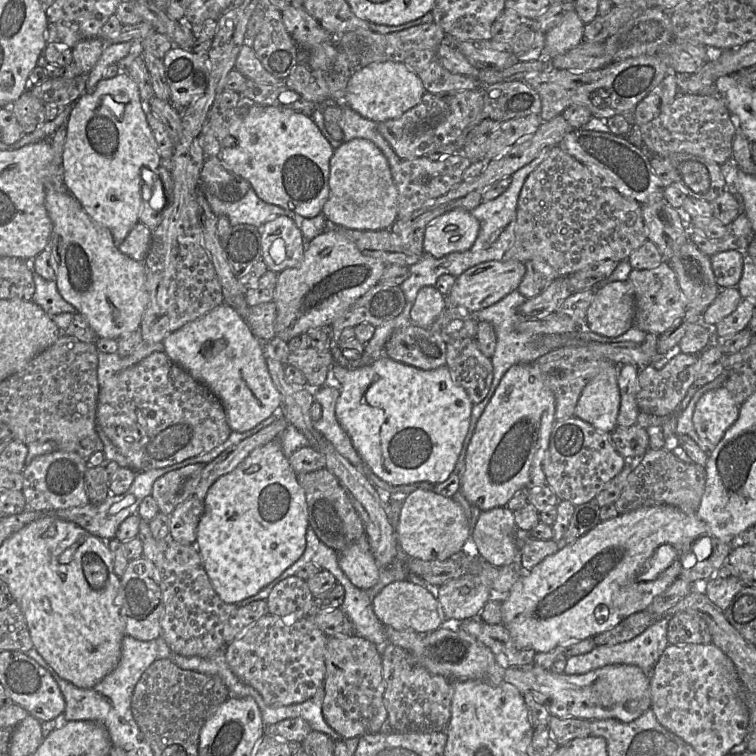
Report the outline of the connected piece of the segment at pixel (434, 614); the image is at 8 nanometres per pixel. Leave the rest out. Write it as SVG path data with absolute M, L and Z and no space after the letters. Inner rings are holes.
M408 580L386 585L372 600L372 609L385 625L400 631L414 631L428 634L441 627L444 618L436 598L436 589L427 589Z

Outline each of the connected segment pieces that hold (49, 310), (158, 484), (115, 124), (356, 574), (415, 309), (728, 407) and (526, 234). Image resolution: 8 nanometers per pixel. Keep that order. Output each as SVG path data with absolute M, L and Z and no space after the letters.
M36 273L33 278L35 292L31 301L43 308L48 315L54 316L64 312L77 313L76 309L60 295L56 281L46 280Z
M202 463L190 464L166 473L154 482L151 495L159 513L170 516L179 504L193 496L204 466Z
M118 73L113 78L101 79L92 92L83 94L67 120L63 148L64 185L94 222L110 230L117 247L140 222L143 168L155 174L161 167L157 142L148 125L146 112L135 81L126 73Z
M366 535L338 553L338 563L353 585L367 590L379 580L380 572Z
M435 286L422 287L410 312L411 324L429 329L446 307L445 296Z
M724 386L705 392L698 400L692 420L700 439L710 446L708 454L737 420L739 407Z
M559 145L526 178L518 198L515 239L502 260L522 263L531 259L547 262L558 276L569 276L604 260L622 262L647 240L642 205L605 185L589 169Z

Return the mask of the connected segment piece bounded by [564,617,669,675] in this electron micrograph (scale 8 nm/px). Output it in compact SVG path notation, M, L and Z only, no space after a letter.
M669 617L658 618L635 638L615 645L595 646L586 654L572 656L567 659L564 673L568 675L584 674L589 671L613 664L628 664L640 667L646 674L651 674L660 655L667 647L667 627Z

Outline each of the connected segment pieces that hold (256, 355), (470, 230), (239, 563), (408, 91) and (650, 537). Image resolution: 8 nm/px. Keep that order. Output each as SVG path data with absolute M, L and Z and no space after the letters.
M222 303L204 316L185 324L162 341L166 355L188 372L196 381L210 389L221 401L231 431L246 432L270 417L280 405L276 389L265 360L263 344L252 333L249 325L230 306Z
M457 208L435 218L425 229L423 250L435 258L471 248L479 233L479 221L470 211Z
M276 437L267 444L254 449L233 471L219 477L212 484L204 499L204 513L198 523L195 545L214 591L223 602L227 604L238 604L246 598L256 595L301 557L306 548L306 531L308 527L305 491L300 486L297 474L292 470L288 458L283 453L279 437Z
M386 61L354 69L344 95L344 103L376 123L400 117L416 106L425 94L420 77L402 62Z
M653 505L641 507L627 513L618 514L616 517L601 521L593 529L578 538L575 542L566 545L555 554L547 556L531 571L525 572L512 586L506 599L502 602L502 623L508 630L515 646L518 649L531 649L537 653L548 652L553 648L572 641L593 638L594 636L608 631L622 622L630 615L646 610L655 597L663 593L680 575L683 570L682 562L685 560L683 549L696 550L698 537L710 537L708 525L697 514L686 514L677 507L671 505Z

